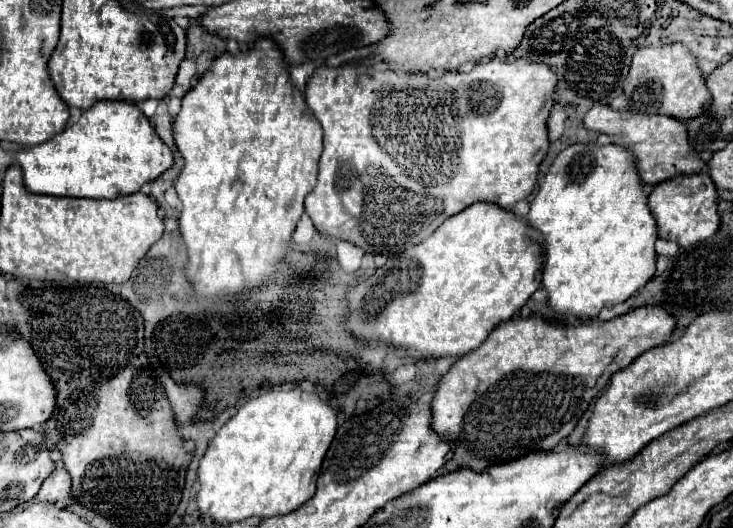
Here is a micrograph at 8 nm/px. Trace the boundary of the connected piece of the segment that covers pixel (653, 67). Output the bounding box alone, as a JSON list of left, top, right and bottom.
[624,43,712,121]

